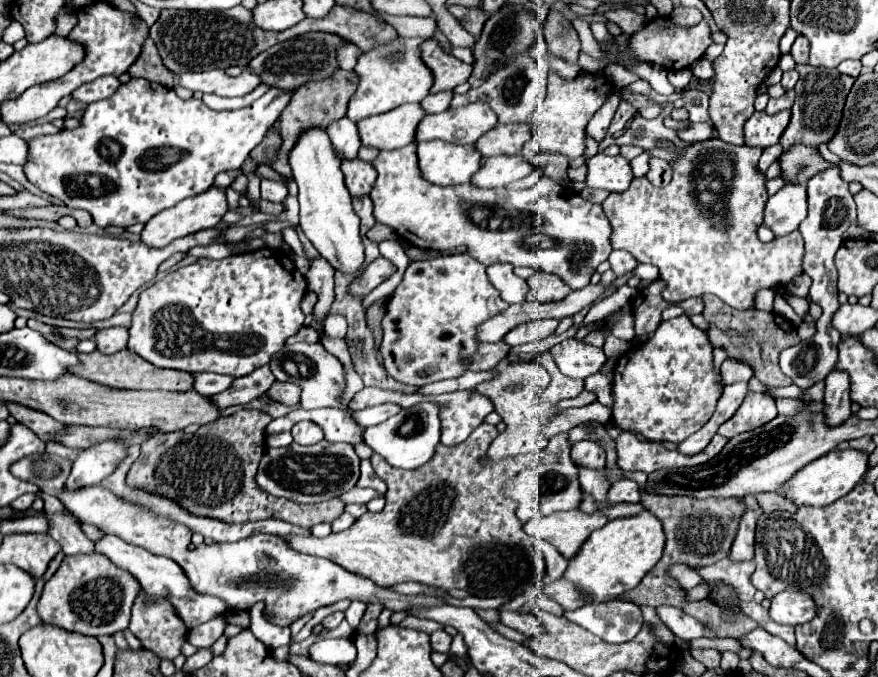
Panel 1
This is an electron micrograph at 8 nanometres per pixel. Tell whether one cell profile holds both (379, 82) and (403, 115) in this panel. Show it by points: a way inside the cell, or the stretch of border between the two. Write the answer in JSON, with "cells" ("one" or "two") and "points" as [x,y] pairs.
{"cells":"two","points":[[357,123],[364,118],[395,110],[398,106],[402,106],[402,104],[420,103]]}

